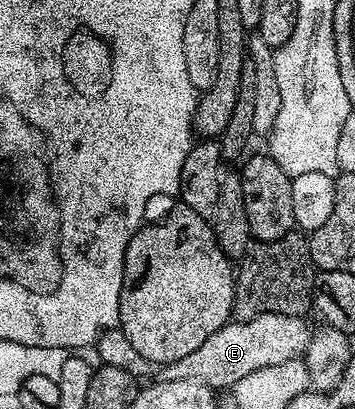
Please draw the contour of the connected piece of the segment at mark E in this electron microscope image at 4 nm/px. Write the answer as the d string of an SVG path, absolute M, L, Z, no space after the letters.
M266 313L241 323L229 321L225 327L218 329L218 333L214 333L214 337L206 337L206 342L198 345L190 357L163 364L159 368L159 378L163 381L193 379L213 389L231 389L238 381L242 381L242 377L258 369L301 358L308 342L312 340L312 331L304 322L301 317L286 317L278 313Z

